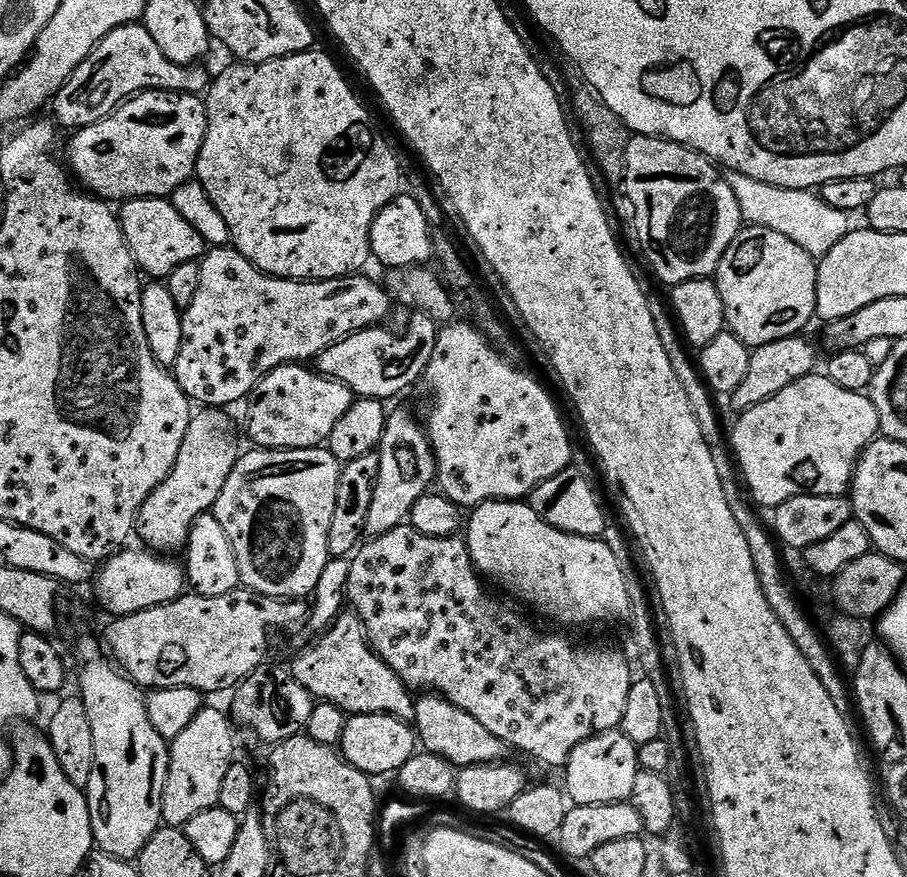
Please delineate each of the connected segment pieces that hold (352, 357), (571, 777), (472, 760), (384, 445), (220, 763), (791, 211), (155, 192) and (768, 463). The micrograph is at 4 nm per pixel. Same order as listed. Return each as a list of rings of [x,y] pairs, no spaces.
[[[417,311],[410,316],[408,325],[401,332],[395,332],[389,326],[363,328],[322,350],[322,354],[314,361],[315,371],[342,382],[357,397],[391,401],[391,396],[406,391],[415,380],[417,383],[423,377],[430,354],[434,354],[438,335],[436,321]]]
[[[619,730],[603,732],[582,742],[580,746],[574,746],[566,765],[566,795],[573,805],[623,804],[631,801],[634,778],[641,770],[638,745],[630,742],[630,738],[626,738],[626,734]]]
[[[424,694],[416,700],[416,718],[414,727],[418,737],[418,744],[421,749],[438,758],[446,758],[457,769],[469,768],[475,764],[494,764],[505,759],[506,745],[478,718],[470,718],[466,710],[454,706],[449,700],[439,694]]]
[[[393,411],[386,422],[386,430],[382,434],[379,446],[380,469],[374,486],[374,503],[370,505],[370,515],[366,518],[365,537],[381,536],[382,534],[401,527],[412,512],[414,502],[422,498],[425,492],[433,487],[437,479],[436,455],[432,453],[432,443],[428,440],[427,431],[408,412]]]
[[[211,706],[201,708],[194,722],[170,742],[168,777],[162,794],[162,820],[167,827],[183,829],[190,818],[219,805],[226,770],[237,759],[236,740],[232,737],[234,724],[229,713],[224,712]]]
[[[728,172],[726,179],[734,190],[734,198],[738,198],[741,217],[749,225],[786,234],[790,242],[802,246],[802,250],[806,250],[806,254],[813,258],[830,254],[830,250],[848,236],[849,213],[834,210],[834,206],[826,206],[826,202],[815,191],[807,188],[790,190],[782,186],[770,186],[766,182],[758,182],[758,178],[746,178],[746,174],[737,172]]]
[[[155,90],[139,92],[137,96],[131,96],[129,100],[124,101],[119,108],[112,111],[111,116],[106,117],[102,122],[94,122],[85,128],[75,129],[75,131],[71,133],[72,141],[68,144],[68,160],[66,156],[66,164],[70,169],[71,175],[75,177],[91,195],[99,196],[101,200],[123,202],[125,200],[135,200],[138,196],[162,196],[168,198],[171,197],[172,193],[177,192],[183,184],[189,183],[189,181],[195,177],[196,163],[200,157],[202,142],[206,138],[207,133],[208,110],[205,101],[201,99],[199,95],[190,92],[157,92]]]
[[[827,374],[802,378],[735,419],[732,432],[730,428],[730,448],[739,475],[751,499],[757,505],[765,504],[768,510],[802,494],[845,495],[856,461],[880,432],[871,395],[842,390]]]

